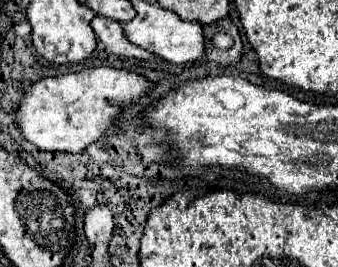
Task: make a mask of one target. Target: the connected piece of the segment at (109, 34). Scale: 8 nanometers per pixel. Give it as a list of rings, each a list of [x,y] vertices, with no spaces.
[[[95,16],[91,20],[91,28],[97,34],[97,38],[105,44],[107,52],[143,52],[143,48],[133,46],[125,34],[119,22],[105,18],[105,16]]]

